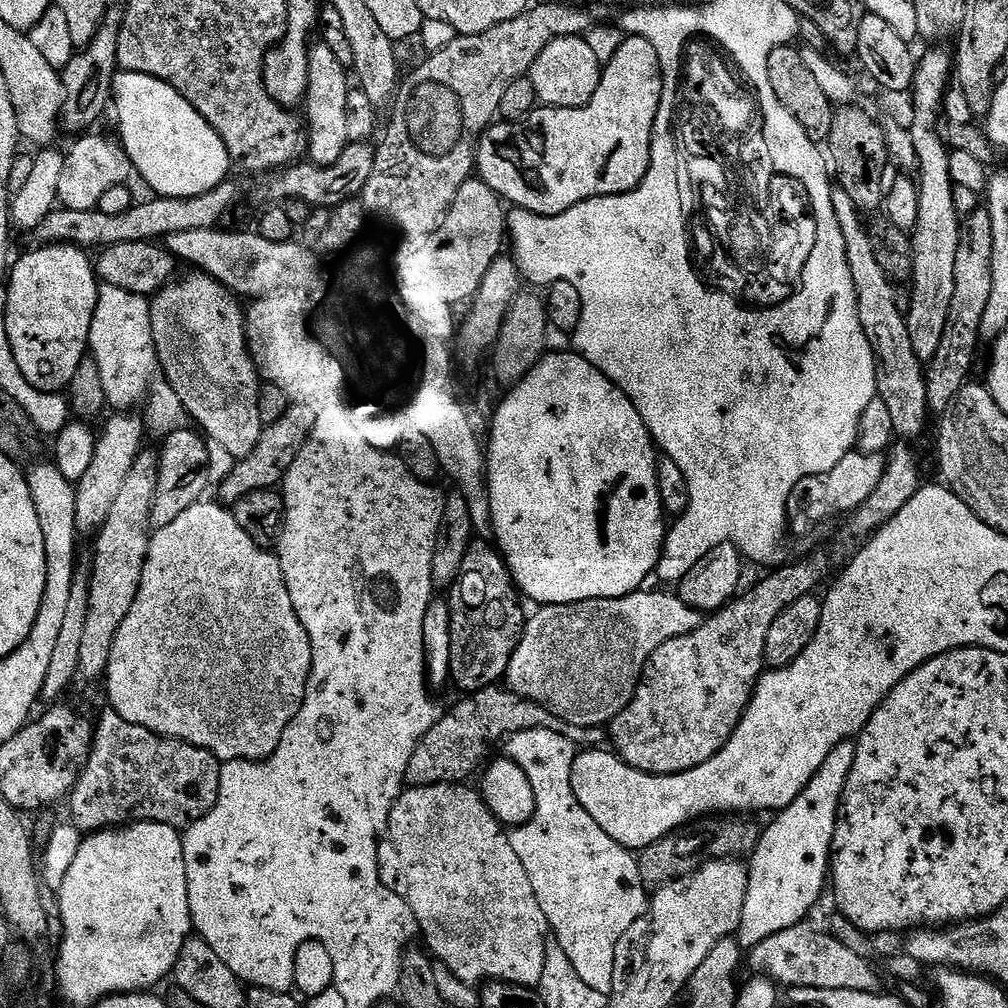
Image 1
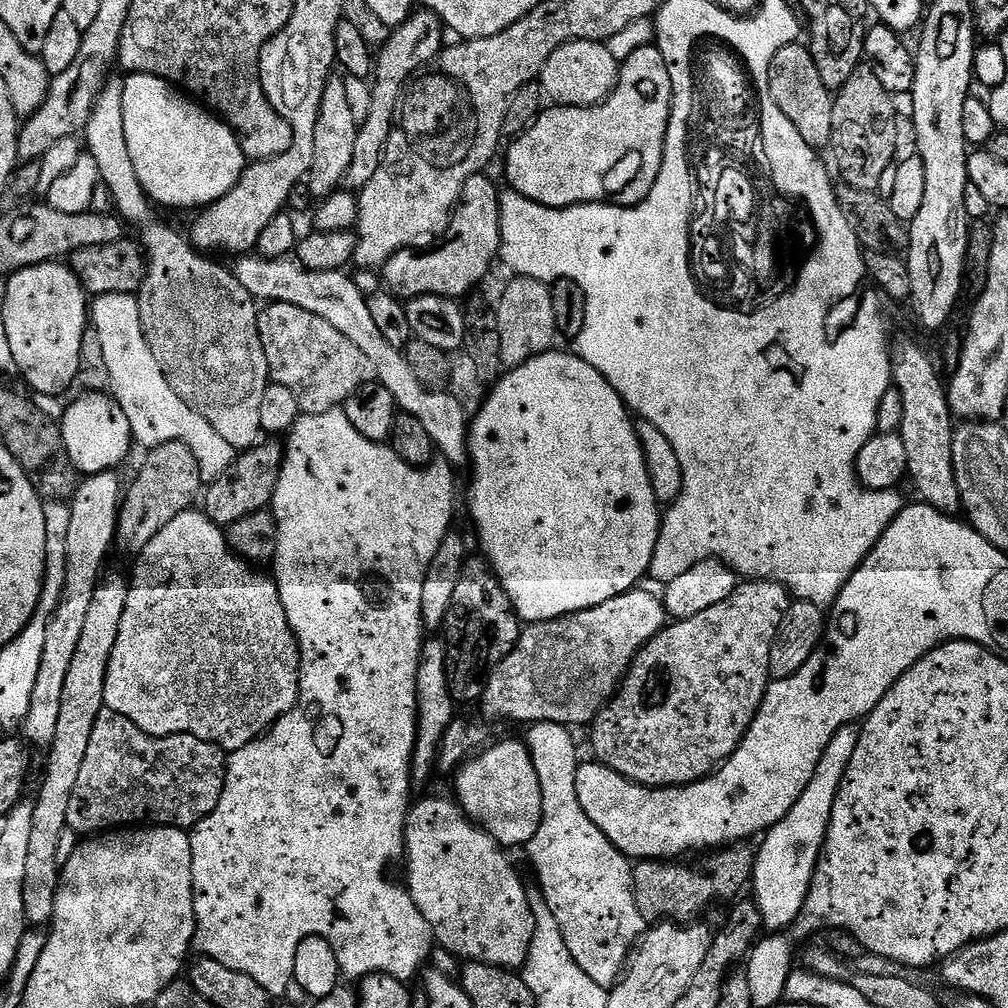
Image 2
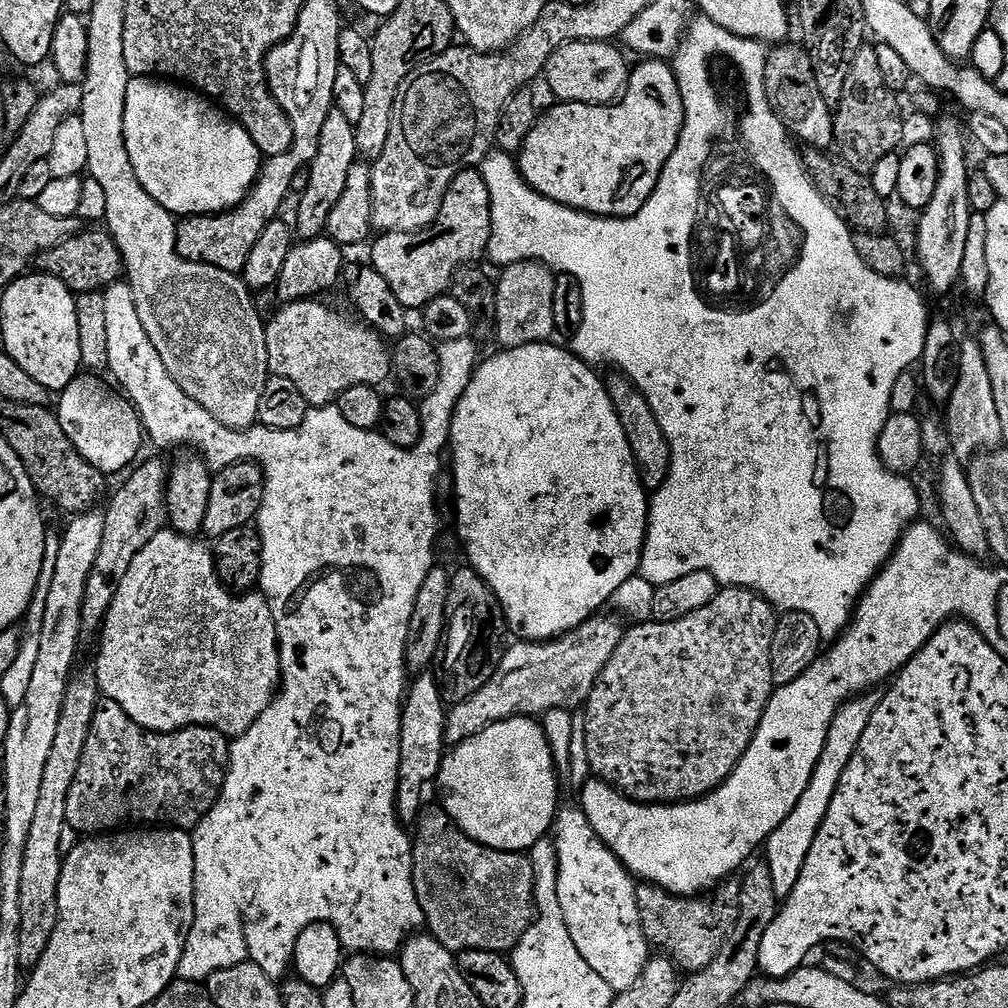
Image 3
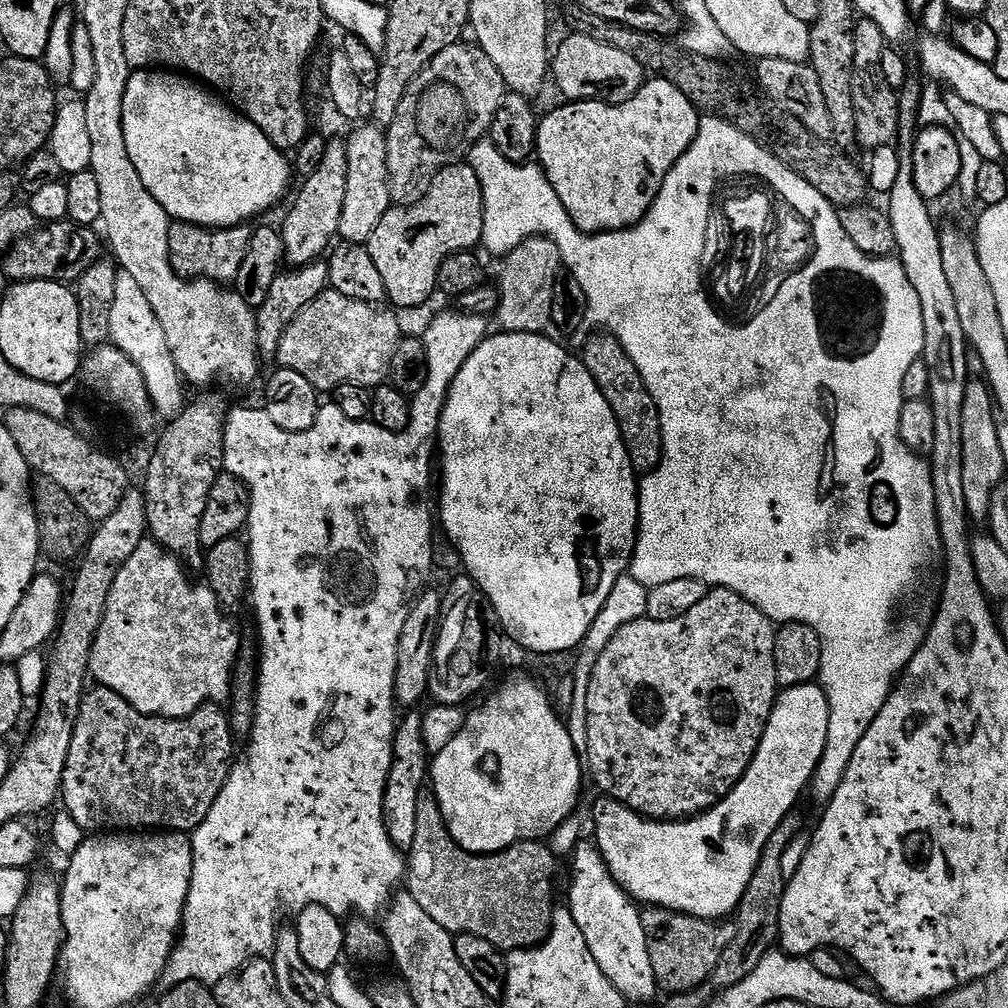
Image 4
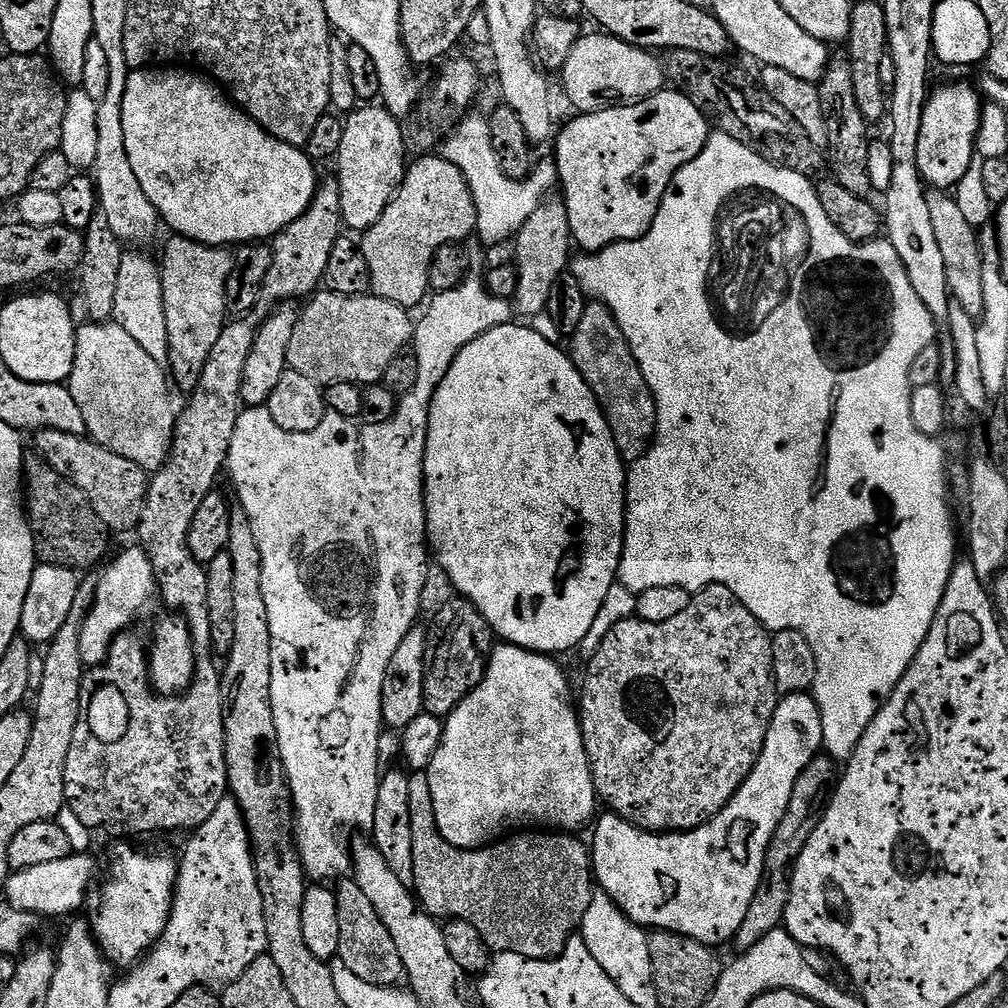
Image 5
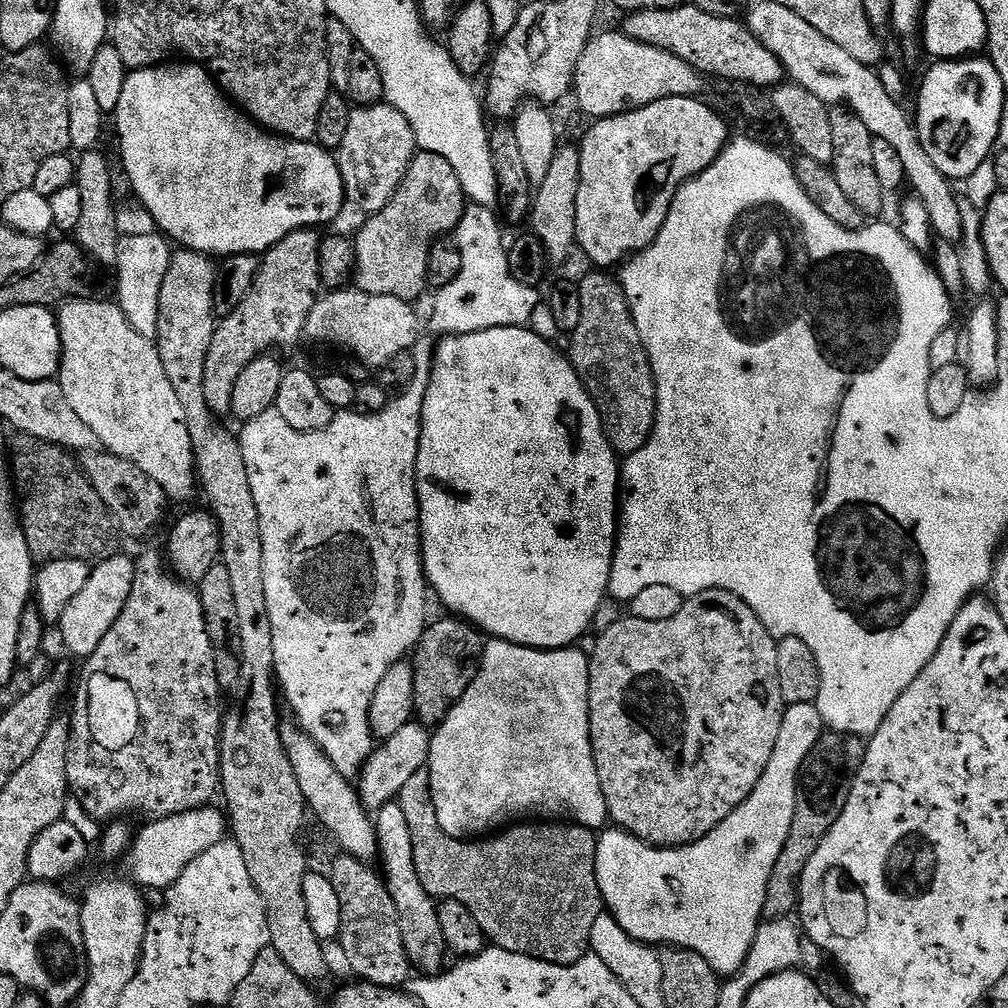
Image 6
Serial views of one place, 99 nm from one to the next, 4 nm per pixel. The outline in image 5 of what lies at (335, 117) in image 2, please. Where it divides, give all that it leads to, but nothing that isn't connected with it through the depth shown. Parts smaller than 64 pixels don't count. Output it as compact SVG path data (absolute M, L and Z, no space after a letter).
M335 178L321 179L310 207L271 241L272 265L266 274L263 299L300 302L311 297L321 287L326 262L330 262L330 250L334 250L334 242L338 242L341 234L340 184Z

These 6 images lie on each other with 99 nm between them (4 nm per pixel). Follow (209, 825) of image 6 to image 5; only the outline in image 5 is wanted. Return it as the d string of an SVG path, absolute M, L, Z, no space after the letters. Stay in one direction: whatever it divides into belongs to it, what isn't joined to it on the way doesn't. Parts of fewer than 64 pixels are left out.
M73 854L71 856L67 856L66 858L58 858L58 862L45 862L43 866L30 866L30 870L22 870L21 872L12 872L9 875L8 883L3 885L2 892L4 892L3 899L10 906L14 906L18 910L22 910L23 912L30 912L33 916L37 918L43 918L43 916L68 916L71 917L73 914L71 912L76 912L80 907L84 904L84 891L87 890L88 887L92 884L92 879L96 876L96 864L92 861L93 857L88 854Z

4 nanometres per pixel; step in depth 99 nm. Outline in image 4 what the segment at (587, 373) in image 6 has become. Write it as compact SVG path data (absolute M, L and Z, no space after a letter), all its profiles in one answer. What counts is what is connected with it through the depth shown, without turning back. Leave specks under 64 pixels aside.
M611 334L596 335L600 336L590 337L582 351L586 370L590 370L590 378L598 382L602 398L610 402L610 410L614 410L614 418L633 468L640 474L653 472L662 458L662 426L658 406L654 398L650 398L650 390L646 390L646 382L642 382L642 374L638 374L638 366L630 362L630 354L626 354L622 342Z

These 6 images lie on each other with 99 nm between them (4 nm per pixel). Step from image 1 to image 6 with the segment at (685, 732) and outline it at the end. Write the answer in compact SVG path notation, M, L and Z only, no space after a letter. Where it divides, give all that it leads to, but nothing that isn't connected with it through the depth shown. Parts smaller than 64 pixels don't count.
M717 588L687 597L682 610L666 618L666 622L642 622L642 618L629 615L616 619L599 635L588 662L588 721L594 766L598 770L598 782L606 798L611 823L653 848L681 848L684 844L693 844L713 832L751 794L770 762L784 717L776 681L777 641L768 633L766 626L762 626L758 614L746 606L746 602Z

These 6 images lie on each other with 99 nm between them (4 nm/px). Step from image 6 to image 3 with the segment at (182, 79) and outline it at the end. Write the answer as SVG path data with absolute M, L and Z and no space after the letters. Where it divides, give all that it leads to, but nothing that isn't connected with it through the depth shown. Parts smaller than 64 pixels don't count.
M147 76L132 78L129 82L129 90L126 92L124 132L125 148L129 151L130 163L134 166L134 173L137 174L138 181L142 182L146 194L150 194L150 198L154 198L154 202L161 204L167 212L172 213L173 217L212 216L215 212L229 212L232 208L237 208L247 198L249 192L252 191L252 187L256 185L262 157L258 146L254 146L254 138L250 138L250 134L246 134L246 130L242 125L237 124L227 112L217 107L207 96L187 86L169 82L164 78L149 78Z

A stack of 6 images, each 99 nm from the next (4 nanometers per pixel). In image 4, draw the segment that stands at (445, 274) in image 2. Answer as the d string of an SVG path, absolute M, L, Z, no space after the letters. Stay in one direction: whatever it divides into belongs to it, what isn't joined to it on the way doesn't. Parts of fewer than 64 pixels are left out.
M467 162L446 166L432 177L418 203L389 208L366 245L370 258L374 258L374 266L378 266L378 274L382 274L382 286L386 286L388 300L400 308L422 307L432 295L437 295L438 272L443 260L456 252L473 251L482 241L483 229L482 182L478 182L478 174L474 174L472 165Z

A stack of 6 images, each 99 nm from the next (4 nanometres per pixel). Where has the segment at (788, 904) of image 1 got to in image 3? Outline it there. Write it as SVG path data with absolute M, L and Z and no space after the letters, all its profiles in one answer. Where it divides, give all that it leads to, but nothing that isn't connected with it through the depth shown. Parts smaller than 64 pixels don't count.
M869 690L846 700L837 710L826 734L826 746L822 746L822 758L818 758L818 766L814 766L814 774L806 790L802 790L798 806L794 806L782 826L778 826L778 830L768 836L766 863L770 878L774 878L774 894L777 898L789 896L794 886L798 886L802 866L806 866L806 854L810 854L810 846L814 846L814 838L818 838L818 830L826 818L826 810L830 810L830 802L834 802L838 782L842 782L842 774L846 774L846 766L850 766L850 758L854 758L854 750L858 750L858 742L862 742L862 734L866 734L866 726L870 726L870 718L874 718L874 710L879 706L880 698L879 691Z

